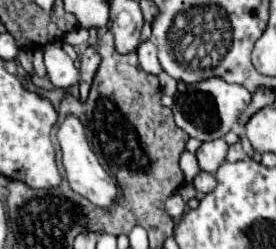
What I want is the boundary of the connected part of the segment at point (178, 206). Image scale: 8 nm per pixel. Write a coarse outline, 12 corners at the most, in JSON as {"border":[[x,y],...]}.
{"border":[[178,190],[166,200],[166,210],[172,218],[184,214],[186,202]]}

